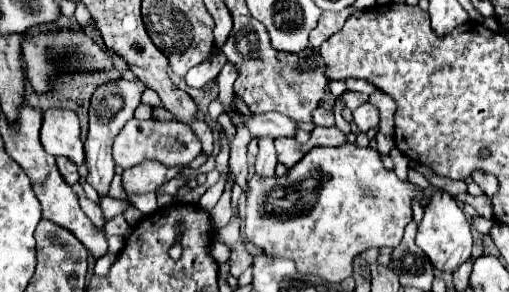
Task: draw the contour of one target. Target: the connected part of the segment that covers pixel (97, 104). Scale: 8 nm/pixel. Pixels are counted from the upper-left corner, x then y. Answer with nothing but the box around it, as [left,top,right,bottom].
[85,78,147,198]

